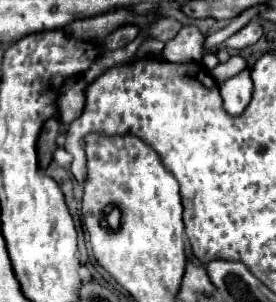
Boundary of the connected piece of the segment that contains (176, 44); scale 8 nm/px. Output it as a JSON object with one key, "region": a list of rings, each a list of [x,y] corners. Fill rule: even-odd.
{"region":[[[193,25],[183,26],[178,34],[165,44],[162,56],[170,62],[200,62],[204,56],[205,36]]]}

